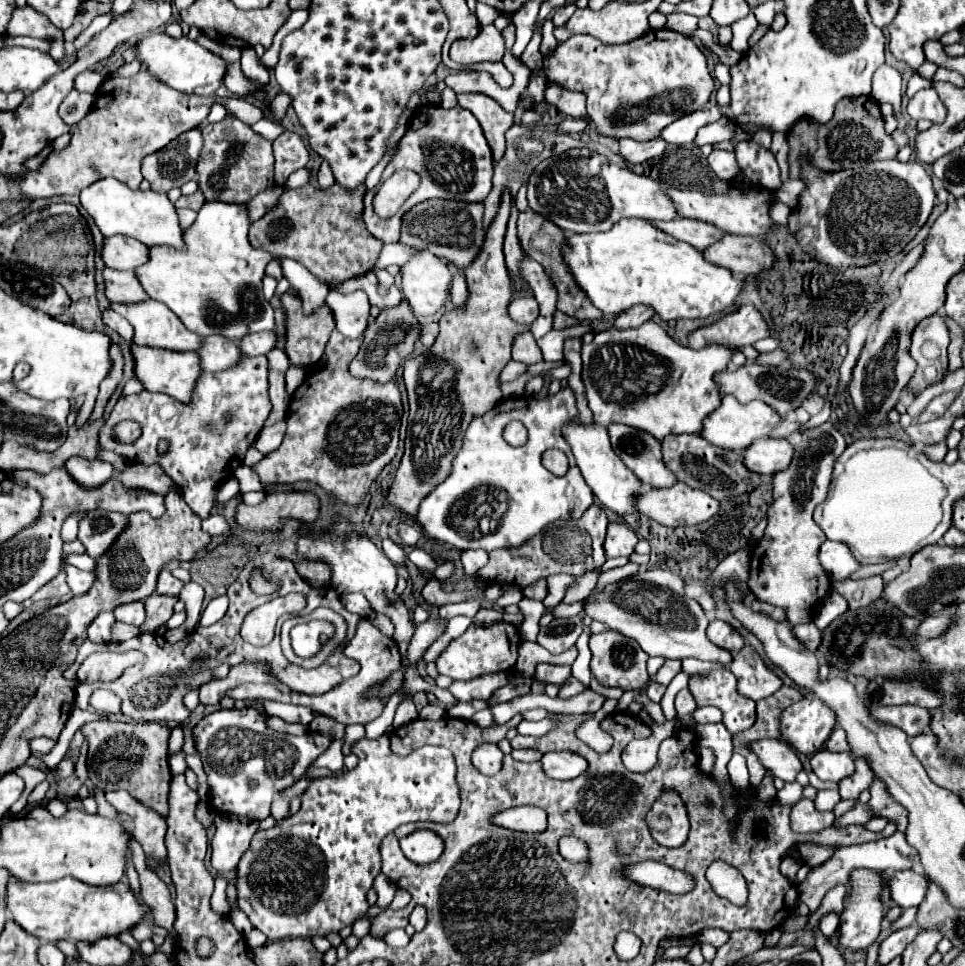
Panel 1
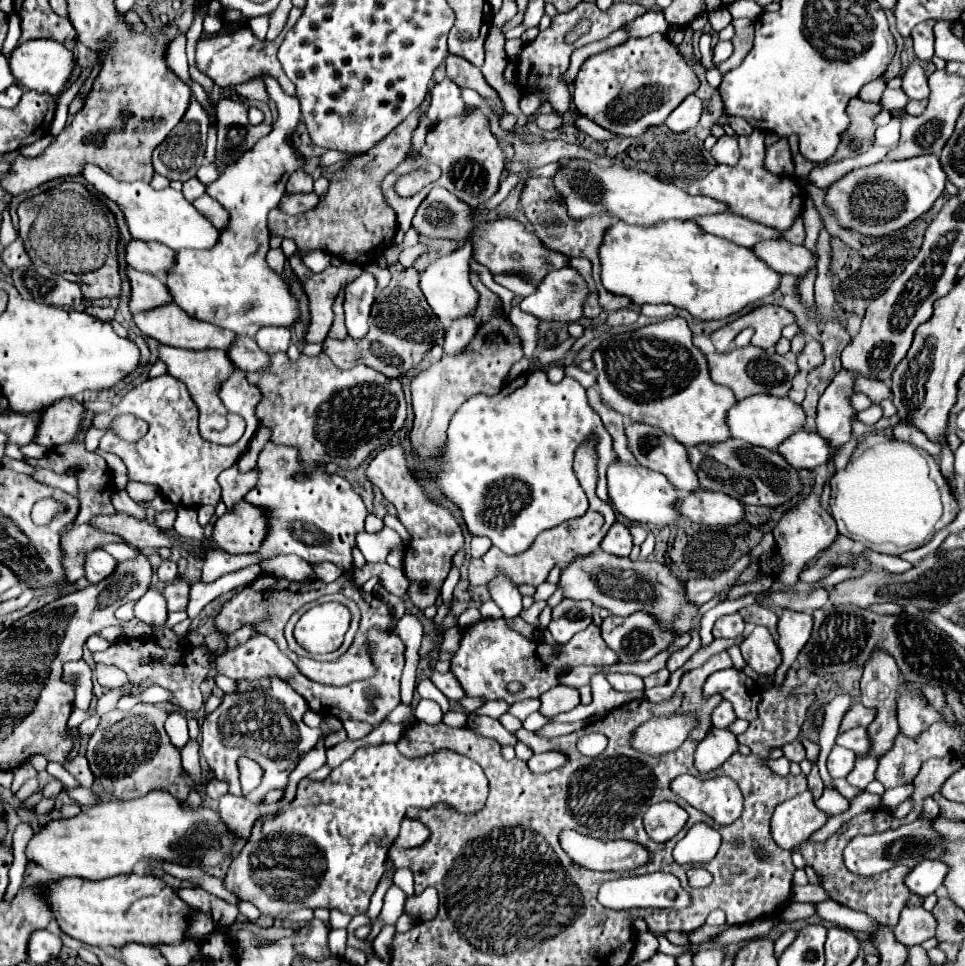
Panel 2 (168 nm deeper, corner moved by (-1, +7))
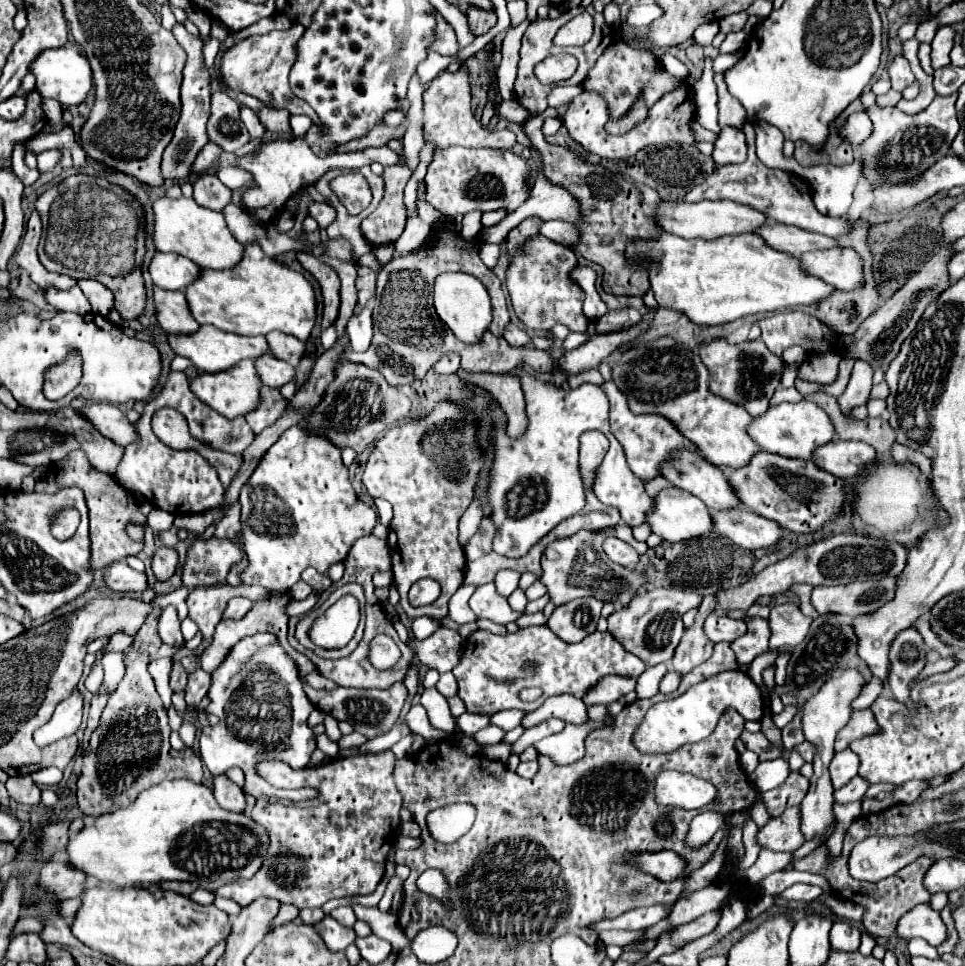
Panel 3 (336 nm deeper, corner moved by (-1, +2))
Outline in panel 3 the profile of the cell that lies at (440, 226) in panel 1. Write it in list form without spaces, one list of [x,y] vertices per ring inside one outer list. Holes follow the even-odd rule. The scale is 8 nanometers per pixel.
[[[543,235],[533,237],[531,253],[527,253],[527,257],[519,257],[515,265],[507,267],[507,289],[511,295],[513,311],[525,327],[533,331],[543,331],[551,329],[551,325],[561,323],[569,331],[587,333],[591,321],[581,311],[585,293],[579,287],[579,283],[571,279],[571,271],[575,267],[577,267],[575,251]]]

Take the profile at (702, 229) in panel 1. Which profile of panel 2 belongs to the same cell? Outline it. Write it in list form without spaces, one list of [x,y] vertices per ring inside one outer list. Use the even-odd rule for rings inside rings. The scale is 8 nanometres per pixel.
[[[719,212],[719,214],[707,214],[707,216],[697,216],[693,220],[701,230],[721,236],[733,244],[751,248],[759,240],[769,240],[769,238],[779,238],[779,232],[773,228],[763,228],[763,224],[755,224],[751,220],[743,220],[741,216],[735,216],[731,212]]]

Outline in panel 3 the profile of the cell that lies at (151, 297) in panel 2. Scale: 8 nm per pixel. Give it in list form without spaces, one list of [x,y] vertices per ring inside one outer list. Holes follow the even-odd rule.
[[[155,287],[155,307],[159,325],[173,335],[191,335],[199,329],[183,291],[165,291]]]

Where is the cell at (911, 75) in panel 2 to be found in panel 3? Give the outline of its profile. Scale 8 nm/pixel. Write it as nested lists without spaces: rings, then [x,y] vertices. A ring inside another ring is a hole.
[[[897,55],[889,67],[887,67],[887,73],[889,73],[889,79],[891,79],[891,87],[895,91],[903,91],[907,85],[911,85],[915,81],[915,75],[911,73],[911,67],[909,67],[909,61],[903,57],[903,55]]]

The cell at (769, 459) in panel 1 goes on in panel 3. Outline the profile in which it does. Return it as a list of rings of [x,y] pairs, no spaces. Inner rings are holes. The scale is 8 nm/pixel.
[[[831,441],[831,445],[823,445],[823,449],[815,451],[813,461],[841,479],[853,479],[865,465],[875,461],[875,455],[877,451],[867,443]]]

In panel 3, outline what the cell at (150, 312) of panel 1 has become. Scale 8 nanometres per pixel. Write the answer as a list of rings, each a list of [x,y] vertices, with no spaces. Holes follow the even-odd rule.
[[[203,325],[197,333],[187,337],[173,337],[169,335],[169,345],[177,355],[183,355],[191,359],[193,367],[197,367],[203,373],[219,373],[223,369],[235,367],[243,359],[257,359],[265,353],[269,353],[269,343],[265,337],[241,337],[241,335],[229,335],[223,333],[211,325]]]

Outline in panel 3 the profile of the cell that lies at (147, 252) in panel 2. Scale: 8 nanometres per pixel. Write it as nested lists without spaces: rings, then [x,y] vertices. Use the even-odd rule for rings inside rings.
[[[157,253],[149,265],[153,283],[167,291],[183,291],[201,277],[201,267],[175,253]]]

